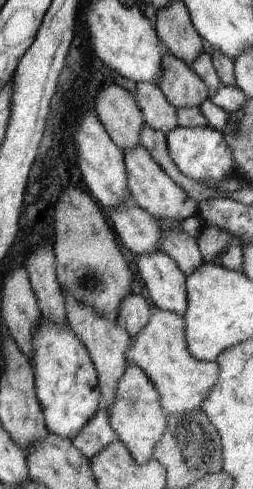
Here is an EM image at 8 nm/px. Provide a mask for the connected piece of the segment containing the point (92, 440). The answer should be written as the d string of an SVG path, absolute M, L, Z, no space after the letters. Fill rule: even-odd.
M100 405L95 415L87 421L84 429L71 441L88 460L101 452L106 445L117 442L117 433L111 429L107 409Z

